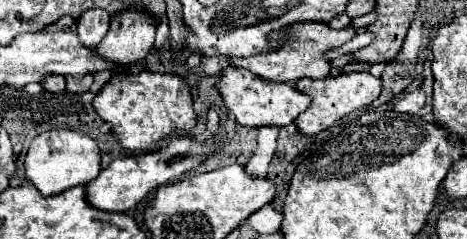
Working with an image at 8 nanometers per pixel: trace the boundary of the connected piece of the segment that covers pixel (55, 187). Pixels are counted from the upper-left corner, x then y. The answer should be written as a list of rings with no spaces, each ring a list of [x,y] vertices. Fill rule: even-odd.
[[[45,131],[29,145],[25,157],[25,177],[39,189],[43,197],[51,197],[63,193],[65,189],[91,183],[101,171],[99,161],[101,155],[97,143],[91,137],[77,131]]]

